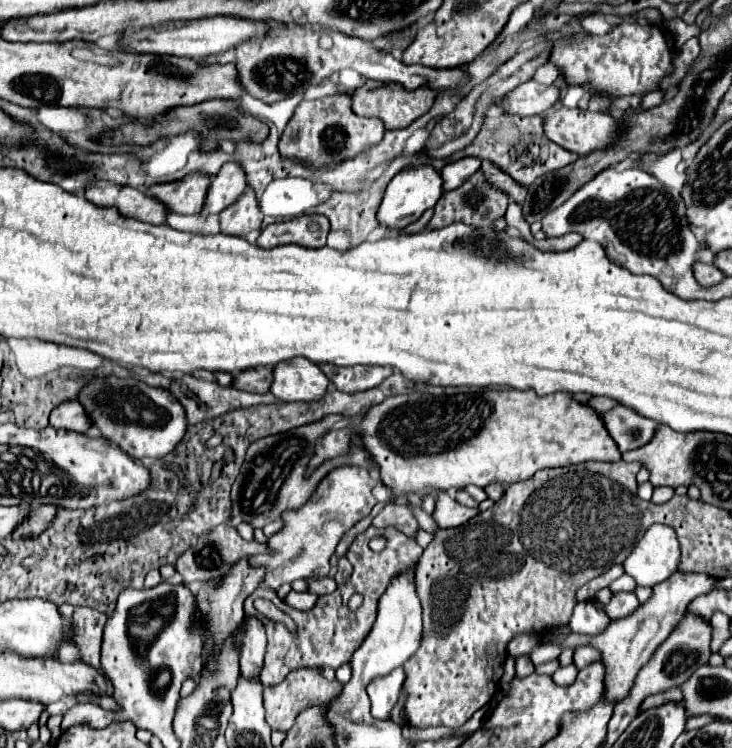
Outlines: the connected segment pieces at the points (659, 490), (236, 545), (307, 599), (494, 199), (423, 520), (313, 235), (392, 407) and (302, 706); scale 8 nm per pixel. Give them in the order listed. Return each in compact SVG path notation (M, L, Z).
M655 487L654 492L652 494L652 502L655 504L664 504L664 502L667 502L672 498L674 495L674 489L671 487Z
M224 522L224 524L220 524L218 528L214 528L210 534L198 538L196 544L194 544L190 550L186 550L186 552L176 560L174 566L176 566L176 572L182 576L184 584L190 584L190 582L208 582L208 580L212 580L212 578L224 576L236 560L240 560L240 558L244 558L244 556L268 552L270 552L270 549L267 543L246 542L246 540L236 532L236 528L230 526L230 522Z
M288 592L286 594L286 598L284 598L284 602L288 604L288 606L292 606L292 608L296 608L296 610L310 610L314 604L316 604L316 600L318 600L318 596L314 596L314 594L310 594L310 592Z
M478 170L462 186L442 194L438 204L434 206L434 216L426 224L426 230L436 230L454 222L464 222L474 228L488 228L498 216L506 214L508 204L510 204L510 196L506 196L506 192L498 192L494 184L486 184L486 176L482 176L482 170Z
M410 504L410 508L412 508L412 514L414 514L414 518L418 520L418 524L420 524L420 528L422 530L426 530L426 532L430 532L430 534L434 534L434 528L438 528L436 526L436 522L422 510L422 508L418 508L418 506L412 506Z
M308 214L266 226L258 238L258 246L274 248L282 244L300 244L306 248L322 248L326 244L328 232L330 224L326 216Z
M484 390L484 392L474 392L474 394L454 394L454 396L432 396L432 394L420 394L420 392L414 392L414 394L402 394L402 396L390 396L386 398L382 404L378 406L372 406L364 420L358 422L358 424L348 424L346 428L342 430L332 430L328 432L318 444L316 444L316 456L310 460L310 470L314 470L320 462L332 458L332 456L340 456L340 454L346 454L350 450L350 438L352 438L352 432L362 432L364 436L364 442L366 442L366 448L370 448L370 454L372 458L376 460L376 464L380 466L380 480L382 484L386 484L388 488L394 490L396 496L400 494L408 494L408 492L414 492L414 494L426 494L428 488L432 490L462 490L466 484L476 484L480 488L492 484L492 482L498 482L502 486L508 486L512 482L520 482L520 480L526 480L530 476L534 476L534 472L542 470L542 468L558 468L558 466L572 466L572 464L580 464L580 462L588 462L588 460L602 460L602 462L614 462L614 460L620 460L620 452L618 452L618 444L614 444L614 440L610 438L610 432L606 432L606 424L602 424L602 416L598 410L594 410L590 404L586 402L578 402L572 398L572 394L568 392L556 392L556 394L550 394L550 396L536 396L534 390Z
M300 668L294 670L286 676L286 680L282 680L276 686L268 686L264 688L264 702L266 702L266 720L272 726L272 730L282 730L288 732L294 726L294 720L298 718L298 714L310 706L322 706L326 702L332 701L338 697L343 689L343 685L338 680L328 681L320 670L314 668Z

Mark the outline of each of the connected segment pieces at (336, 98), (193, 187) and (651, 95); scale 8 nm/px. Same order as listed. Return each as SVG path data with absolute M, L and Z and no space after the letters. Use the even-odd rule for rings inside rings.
M334 94L330 102L326 104L324 100L304 100L296 106L292 120L288 122L286 130L280 136L280 156L284 160L298 160L298 162L308 162L314 168L328 168L334 166L334 162L344 162L354 156L358 156L362 150L378 144L384 136L384 124L376 118L360 118L352 112L350 108L350 96L348 94Z
M194 172L176 182L154 184L150 192L154 198L164 202L170 212L178 214L198 214L206 204L206 192L210 188L210 178L204 172Z
M655 90L654 92L649 92L643 96L641 101L641 108L644 110L658 106L663 102L663 91Z

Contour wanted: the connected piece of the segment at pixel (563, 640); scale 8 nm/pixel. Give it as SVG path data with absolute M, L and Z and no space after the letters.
M676 570L670 578L666 578L662 584L654 586L654 592L650 600L638 610L626 618L614 620L604 632L594 636L574 636L574 634L552 634L550 642L564 648L578 648L578 646L592 646L600 652L602 662L606 666L606 680L604 680L604 698L612 704L618 704L630 694L630 688L634 686L634 680L638 672L648 664L650 656L654 656L656 648L670 636L670 632L680 624L680 620L686 614L688 604L706 592L714 588L714 578L698 572L682 572Z

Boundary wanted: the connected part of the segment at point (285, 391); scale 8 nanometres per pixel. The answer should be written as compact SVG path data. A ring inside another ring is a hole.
M286 360L272 368L274 380L270 392L282 402L310 402L326 394L328 380L324 372L310 360Z

